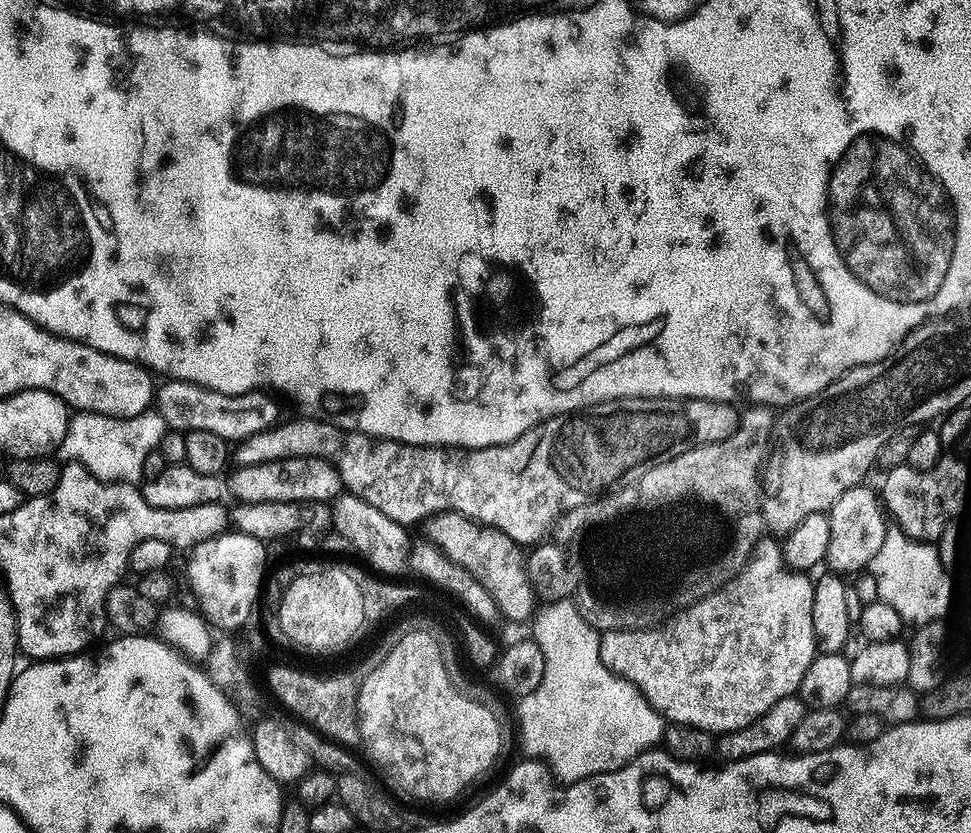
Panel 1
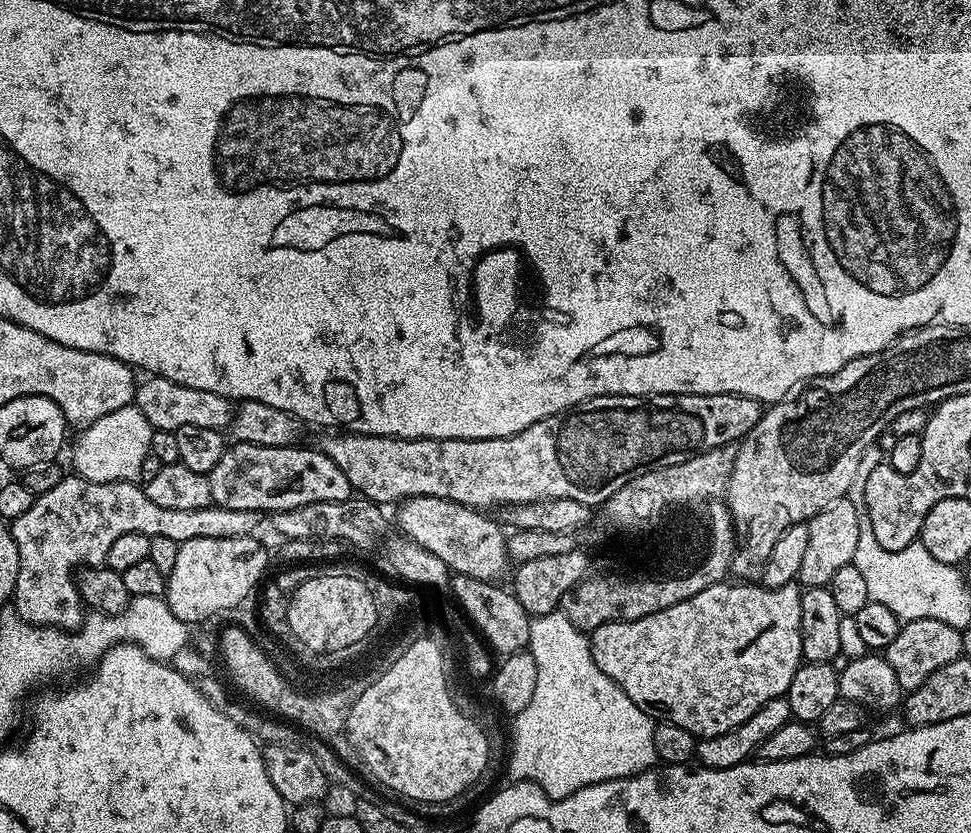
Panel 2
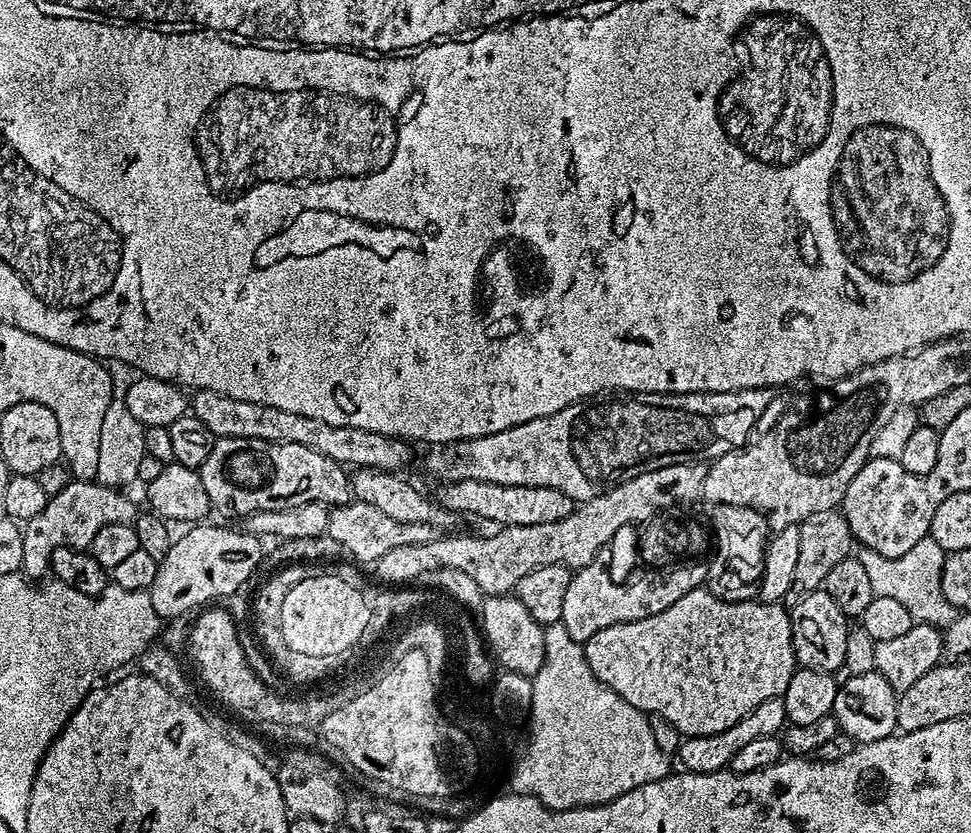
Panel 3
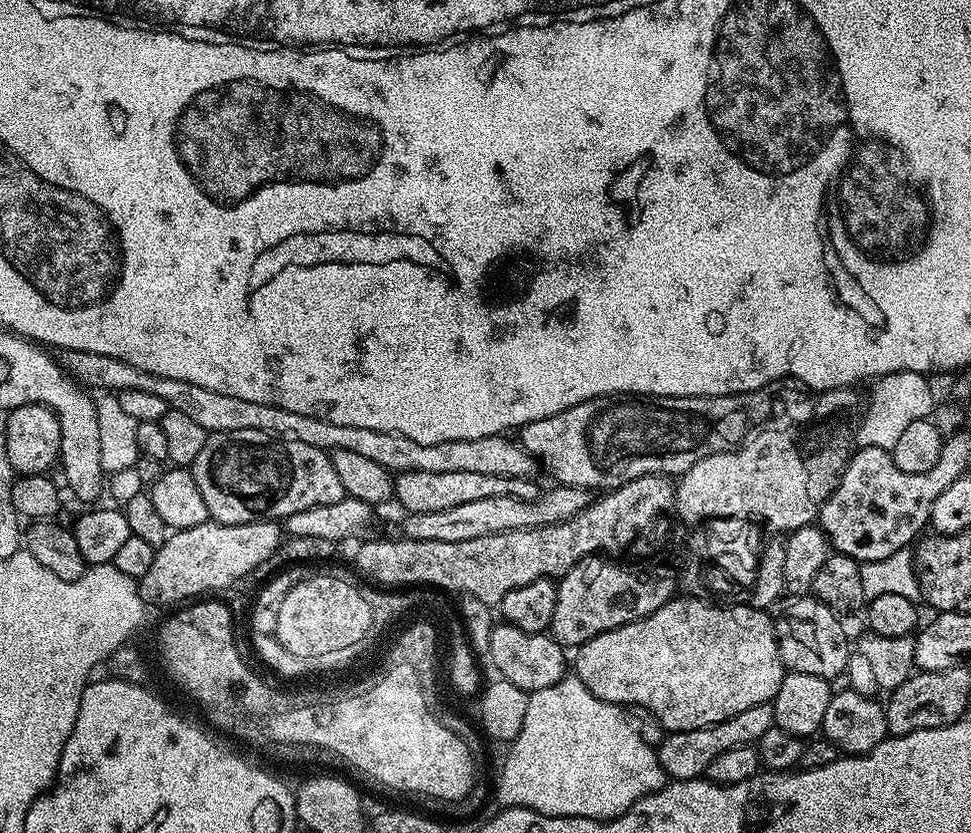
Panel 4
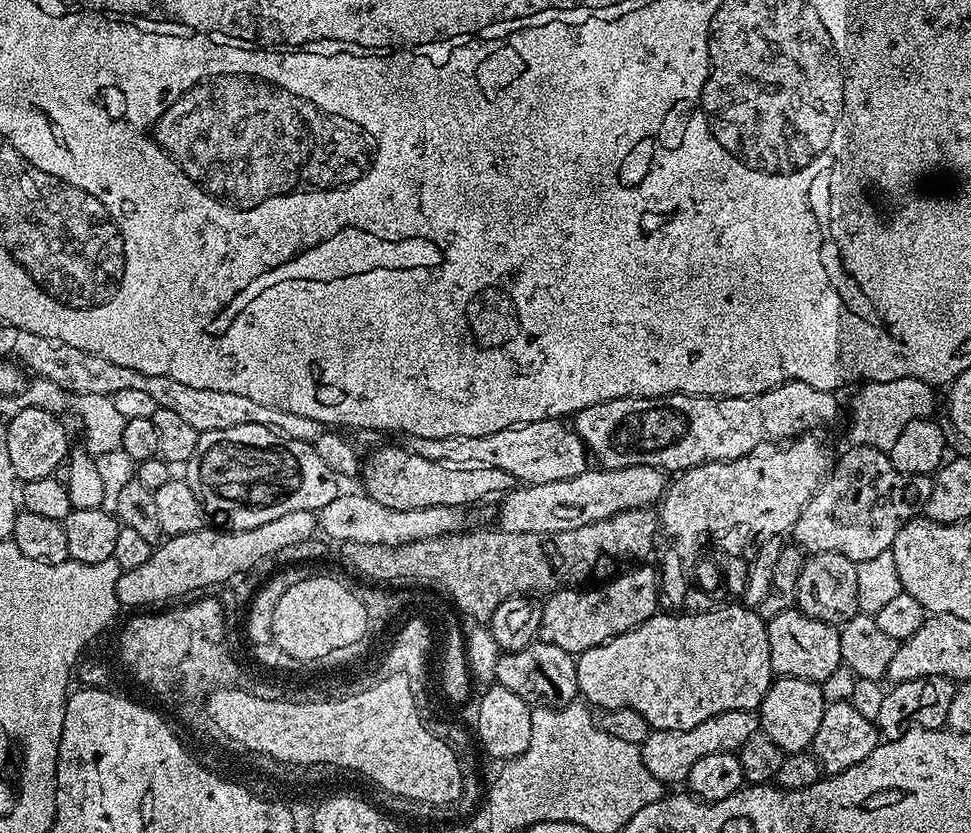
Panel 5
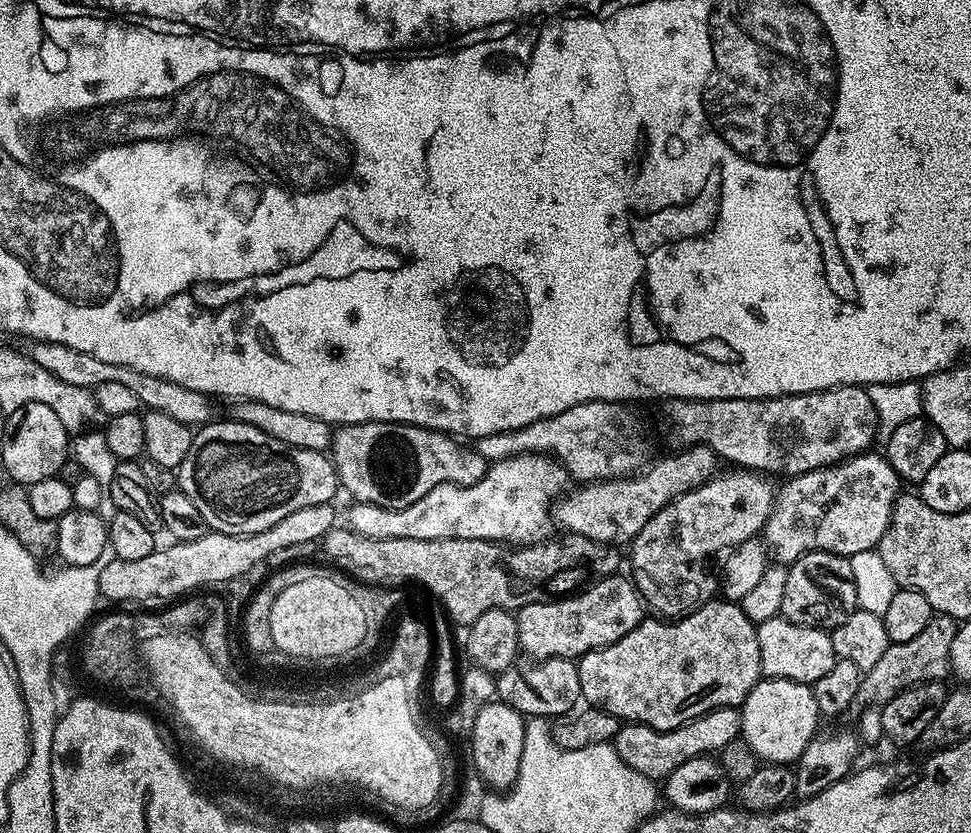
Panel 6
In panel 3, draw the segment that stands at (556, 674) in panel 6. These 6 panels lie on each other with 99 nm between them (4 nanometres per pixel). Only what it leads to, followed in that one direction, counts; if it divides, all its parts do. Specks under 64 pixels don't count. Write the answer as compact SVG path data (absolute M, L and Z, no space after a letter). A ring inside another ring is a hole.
M514 594L485 595L479 601L479 606L478 627L493 661L505 672L517 672L529 678L535 676L544 661L545 625L534 622L530 612L522 606L522 602L518 602Z

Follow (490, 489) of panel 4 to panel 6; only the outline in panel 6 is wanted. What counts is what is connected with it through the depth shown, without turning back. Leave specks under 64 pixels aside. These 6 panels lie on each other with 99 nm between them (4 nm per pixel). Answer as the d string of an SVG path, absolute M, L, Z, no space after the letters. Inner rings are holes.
M371 420L365 424L345 424L337 427L332 434L330 459L336 467L336 478L341 489L352 495L357 504L373 504L383 508L398 509L426 498L430 490L443 484L470 486L477 484L488 472L490 461L482 458L475 447L463 448L459 439L446 432L435 432L433 428L419 428L413 424L387 424L381 420Z

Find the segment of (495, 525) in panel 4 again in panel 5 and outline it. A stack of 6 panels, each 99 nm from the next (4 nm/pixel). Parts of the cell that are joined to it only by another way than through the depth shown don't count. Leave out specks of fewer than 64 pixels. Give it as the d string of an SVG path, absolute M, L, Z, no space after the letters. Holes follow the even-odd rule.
M635 464L625 468L596 466L574 478L517 486L503 493L499 501L498 528L514 534L562 534L562 530L578 530L578 526L602 522L619 512L655 505L668 491L669 483L664 469Z

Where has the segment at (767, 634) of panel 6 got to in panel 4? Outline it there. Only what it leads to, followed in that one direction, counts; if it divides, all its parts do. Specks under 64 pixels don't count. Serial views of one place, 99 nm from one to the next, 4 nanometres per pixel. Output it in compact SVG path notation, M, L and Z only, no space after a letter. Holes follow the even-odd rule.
M811 595L791 601L792 605L775 621L776 641L780 657L788 672L814 674L832 681L835 676L845 675L848 664L848 636L844 633L845 622L834 609Z

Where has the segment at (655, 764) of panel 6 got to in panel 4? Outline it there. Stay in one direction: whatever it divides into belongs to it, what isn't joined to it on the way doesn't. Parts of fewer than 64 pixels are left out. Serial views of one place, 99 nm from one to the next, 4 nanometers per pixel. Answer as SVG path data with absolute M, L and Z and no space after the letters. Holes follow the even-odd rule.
M759 704L750 706L750 710L742 710L742 714L734 714L734 718L726 718L705 728L668 732L664 741L658 746L664 775L672 780L701 779L707 773L710 762L718 758L718 754L726 754L726 750L734 750L747 744L755 745L756 741L762 738L762 734L766 734L766 730L773 728L775 722L771 704Z

